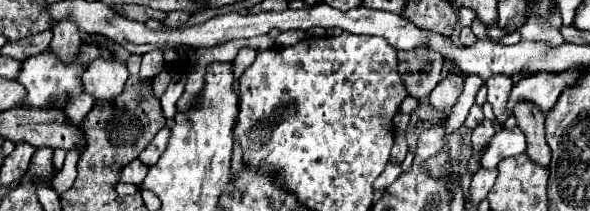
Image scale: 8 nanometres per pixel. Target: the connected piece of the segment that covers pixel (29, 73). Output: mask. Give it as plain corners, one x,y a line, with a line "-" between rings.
81,44
81,52
79,52
79,58
73,62
73,64
63,64
59,62
59,58
55,58
55,54
51,54
49,50
43,52
43,54
37,54
37,56
31,56
29,60
23,62
23,68
21,68
21,74
17,78
17,82
21,82
25,88
27,88
27,106
35,106
35,108
49,108
53,106
51,104
51,98
59,98
63,94
67,94
69,98
77,96
81,92
81,74
87,66
87,62
91,62
93,58
113,58
113,54
103,48
103,46
95,46
95,44

